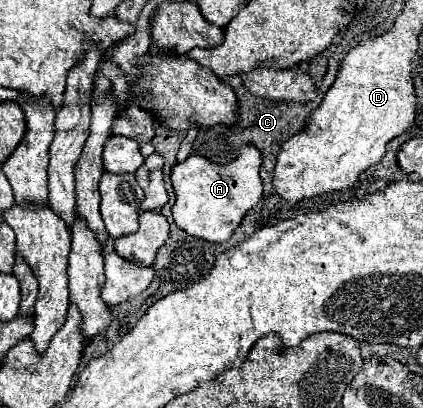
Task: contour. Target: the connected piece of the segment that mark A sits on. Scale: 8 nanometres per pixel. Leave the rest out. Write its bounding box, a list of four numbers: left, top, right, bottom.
[171,144,263,242]

